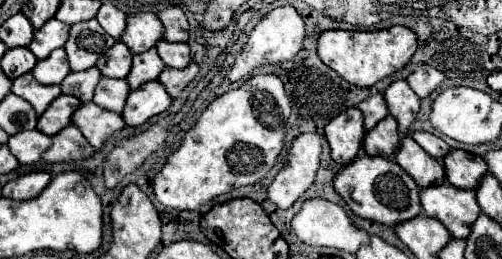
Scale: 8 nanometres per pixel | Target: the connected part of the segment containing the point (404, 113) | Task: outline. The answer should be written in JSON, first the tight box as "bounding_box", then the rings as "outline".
{"bounding_box":[385,80,419,134],"outline":[[[397,80],[385,90],[385,102],[389,106],[389,114],[397,120],[399,130],[403,134],[409,134],[409,126],[419,114],[417,94],[413,94],[405,80]]]}

